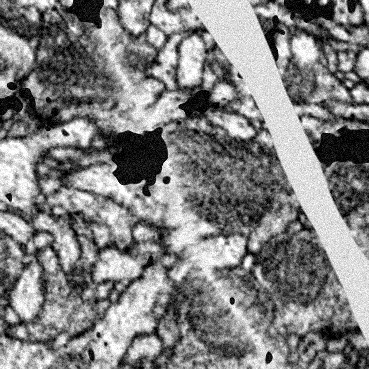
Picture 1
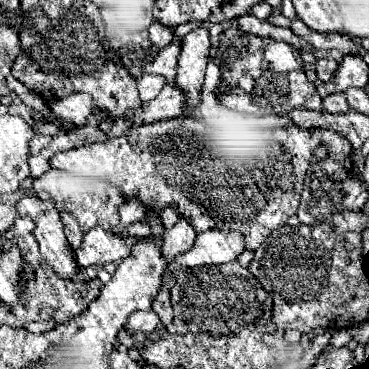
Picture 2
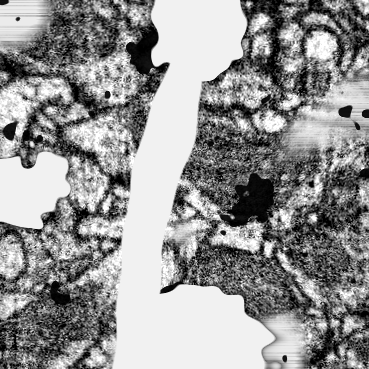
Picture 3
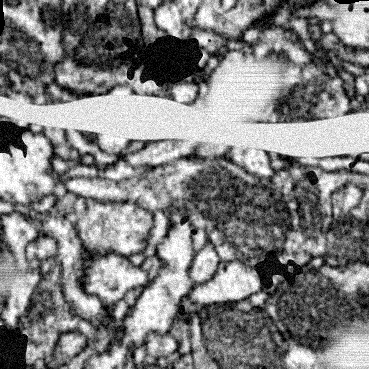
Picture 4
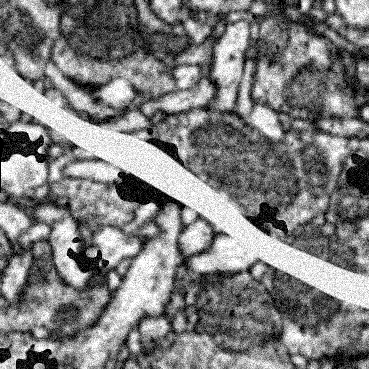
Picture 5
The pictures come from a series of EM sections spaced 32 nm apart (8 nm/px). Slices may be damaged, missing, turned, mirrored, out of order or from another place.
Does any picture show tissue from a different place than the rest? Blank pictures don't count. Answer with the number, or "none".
none

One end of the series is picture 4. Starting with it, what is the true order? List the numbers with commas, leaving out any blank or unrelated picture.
4, 5, 2, 1, 3

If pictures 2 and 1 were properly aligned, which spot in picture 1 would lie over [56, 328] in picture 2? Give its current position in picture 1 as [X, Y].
[66, 346]

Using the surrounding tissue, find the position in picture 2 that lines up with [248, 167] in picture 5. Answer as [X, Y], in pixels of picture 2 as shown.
[216, 172]

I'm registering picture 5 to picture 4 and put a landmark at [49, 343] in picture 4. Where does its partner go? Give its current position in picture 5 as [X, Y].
[44, 312]

